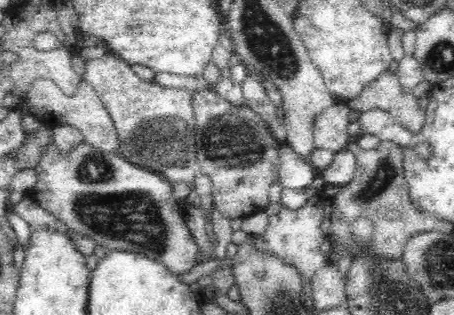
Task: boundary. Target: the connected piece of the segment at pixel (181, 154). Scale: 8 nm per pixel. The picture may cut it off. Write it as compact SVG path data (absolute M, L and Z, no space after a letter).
M106 54L100 60L90 60L82 78L86 84L92 84L100 96L102 108L108 110L114 120L120 138L118 154L142 170L162 174L170 184L192 184L190 190L194 192L194 184L202 176L196 152L196 114L192 108L194 92L170 90L156 82L144 82L134 76L130 68L132 66L126 62Z

